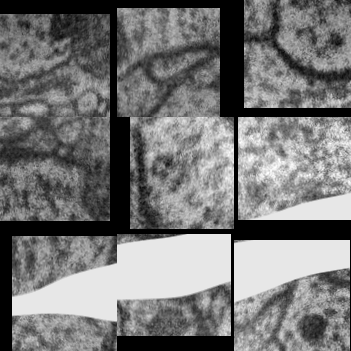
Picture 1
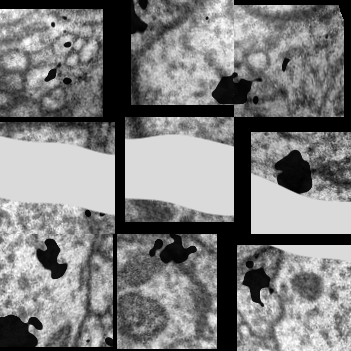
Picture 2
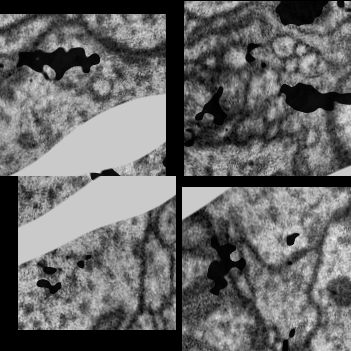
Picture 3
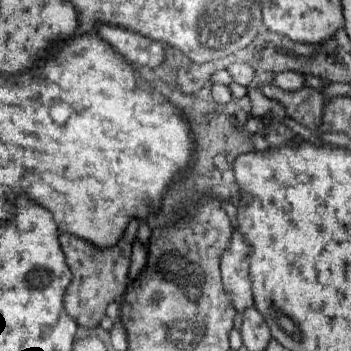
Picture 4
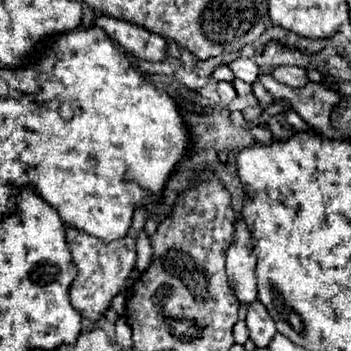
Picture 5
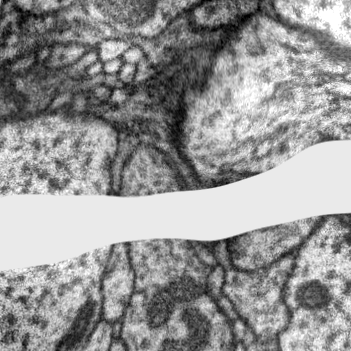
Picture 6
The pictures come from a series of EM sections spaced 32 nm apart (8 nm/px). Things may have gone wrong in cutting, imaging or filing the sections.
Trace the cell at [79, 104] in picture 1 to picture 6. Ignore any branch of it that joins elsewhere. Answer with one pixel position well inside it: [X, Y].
[113, 48]

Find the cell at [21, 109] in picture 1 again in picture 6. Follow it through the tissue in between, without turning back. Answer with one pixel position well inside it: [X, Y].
[62, 56]

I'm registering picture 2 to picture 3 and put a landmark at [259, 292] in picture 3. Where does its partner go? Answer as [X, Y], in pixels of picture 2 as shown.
[202, 266]

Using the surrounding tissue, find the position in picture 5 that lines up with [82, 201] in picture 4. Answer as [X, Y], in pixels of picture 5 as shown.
[88, 197]

